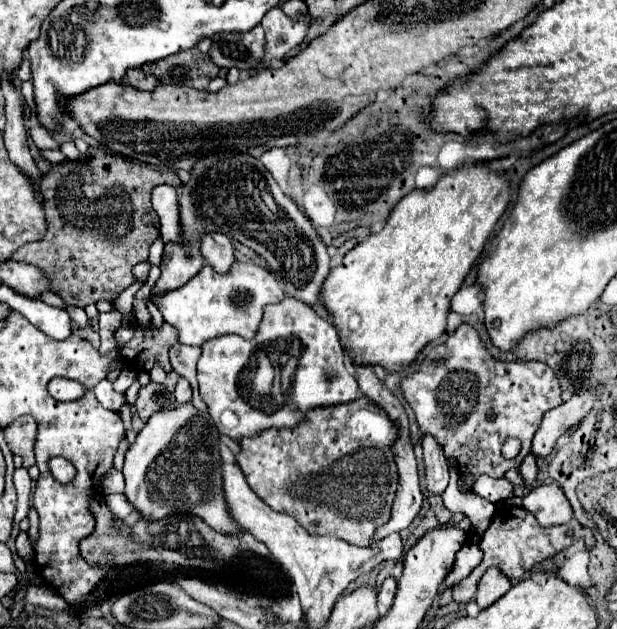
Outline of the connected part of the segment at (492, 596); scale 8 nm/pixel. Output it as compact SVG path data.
M489 568L483 578L479 580L479 590L477 590L477 598L475 602L479 604L479 608L487 608L493 602L497 602L505 592L509 592L511 588L511 580L507 576L503 576L503 572L499 568Z

